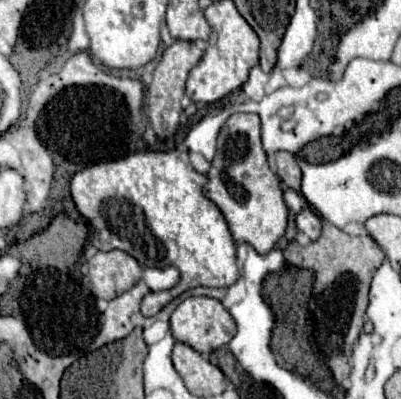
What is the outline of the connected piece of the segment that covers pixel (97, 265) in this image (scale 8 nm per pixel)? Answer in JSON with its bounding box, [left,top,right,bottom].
[88,251,142,301]

